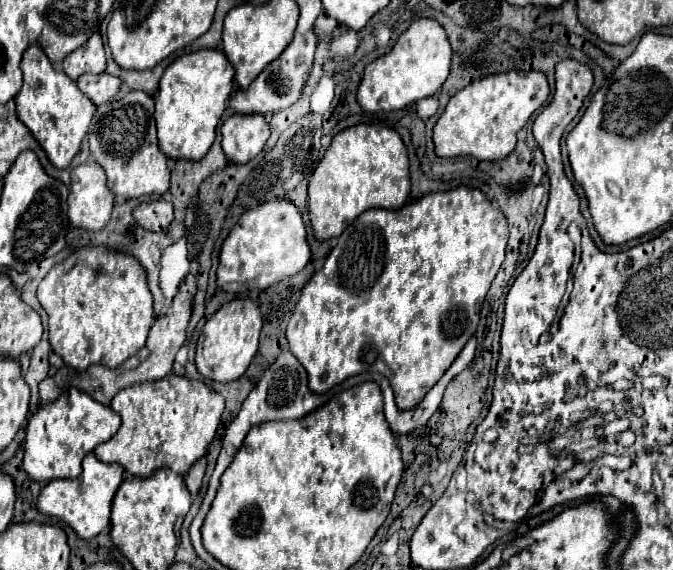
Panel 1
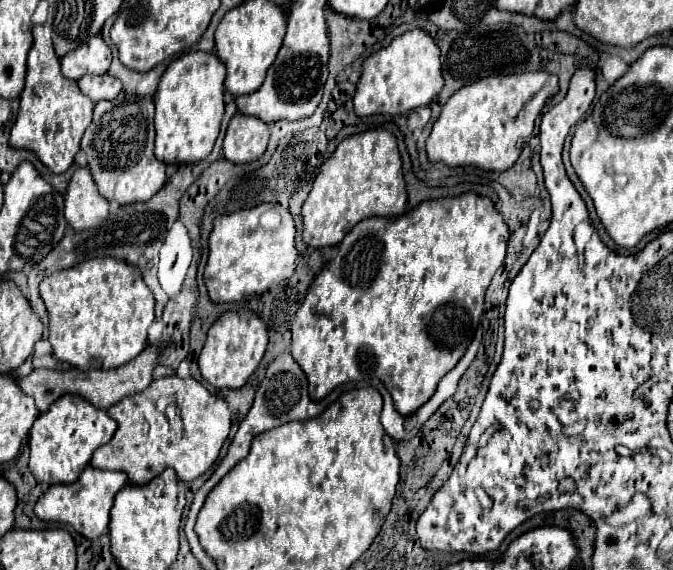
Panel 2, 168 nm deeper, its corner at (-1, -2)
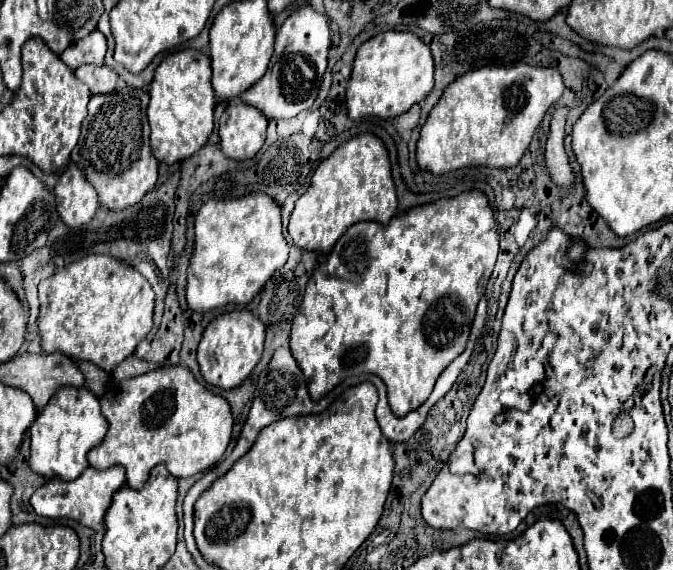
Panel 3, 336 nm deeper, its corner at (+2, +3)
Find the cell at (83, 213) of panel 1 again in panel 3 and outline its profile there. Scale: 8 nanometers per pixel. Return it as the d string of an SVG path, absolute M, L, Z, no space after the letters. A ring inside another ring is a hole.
M70 163L60 175L54 187L54 197L60 219L72 229L86 225L86 221L90 221L98 209L96 189L88 185L86 177L74 163Z

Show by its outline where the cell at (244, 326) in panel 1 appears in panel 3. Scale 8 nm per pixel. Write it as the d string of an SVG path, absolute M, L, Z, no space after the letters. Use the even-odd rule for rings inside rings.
M230 311L218 315L202 333L202 341L198 345L198 363L202 377L220 389L234 389L238 387L256 367L262 357L264 349L264 323L254 317L250 311Z

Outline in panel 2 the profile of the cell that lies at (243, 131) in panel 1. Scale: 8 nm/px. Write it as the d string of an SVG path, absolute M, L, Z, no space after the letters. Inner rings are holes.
M235 114L223 140L223 154L235 164L247 164L267 150L267 142L269 126L265 122L253 116Z

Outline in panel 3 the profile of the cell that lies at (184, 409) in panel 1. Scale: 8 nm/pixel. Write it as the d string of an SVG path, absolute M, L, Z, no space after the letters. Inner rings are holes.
M174 365L174 367L158 367L154 371L148 371L144 375L136 375L130 379L124 379L110 387L102 397L102 415L108 421L108 433L104 441L94 447L88 453L88 463L96 469L106 469L114 465L122 465L126 469L126 483L134 489L142 489L146 483L150 469L158 463L168 465L168 471L180 479L180 477L192 477L198 475L210 467L214 467L230 441L232 435L232 413L230 405L224 397L208 391L202 383L194 379L188 367Z

